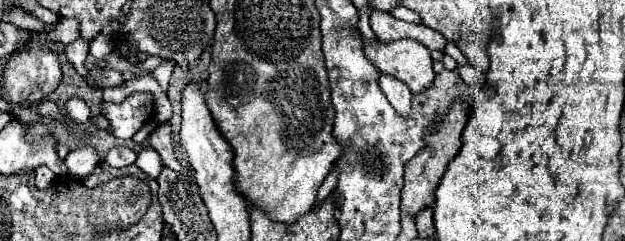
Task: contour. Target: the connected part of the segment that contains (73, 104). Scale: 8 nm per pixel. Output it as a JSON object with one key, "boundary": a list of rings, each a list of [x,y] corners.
{"boundary":[[[72,97],[66,103],[66,113],[68,113],[68,119],[72,119],[78,125],[86,123],[90,119],[90,109],[88,109],[88,105],[80,97]]]}

